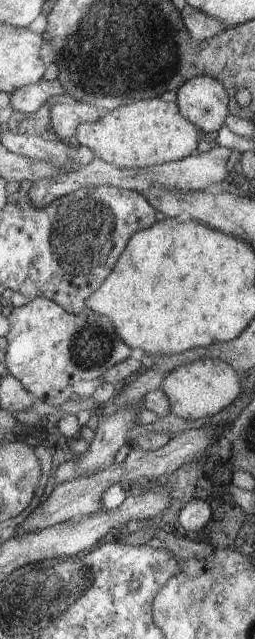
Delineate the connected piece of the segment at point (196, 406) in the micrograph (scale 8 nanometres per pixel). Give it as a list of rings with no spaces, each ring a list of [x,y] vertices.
[[[216,358],[197,359],[172,369],[160,385],[161,391],[170,403],[170,413],[181,419],[199,419],[213,415],[227,407],[239,395],[239,379],[236,371]]]

